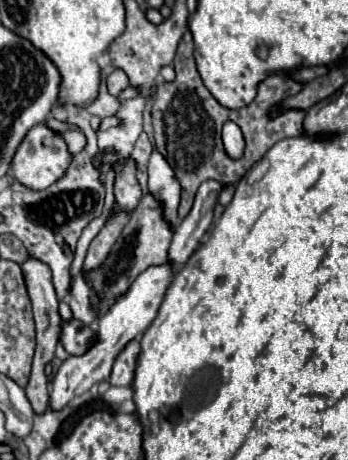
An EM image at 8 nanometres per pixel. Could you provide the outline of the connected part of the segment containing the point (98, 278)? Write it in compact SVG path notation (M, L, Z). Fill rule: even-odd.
M147 193L141 199L141 203L137 205L137 209L133 211L129 223L125 225L119 241L111 249L105 263L99 269L95 269L95 273L93 273L91 285L99 293L99 299L101 299L99 311L107 309L107 305L111 305L111 301L115 301L115 297L123 295L131 287L131 281L135 281L135 277L143 269L147 269L151 265L161 265L163 261L167 261L171 237L173 237L173 227L163 217L163 205L151 193Z

